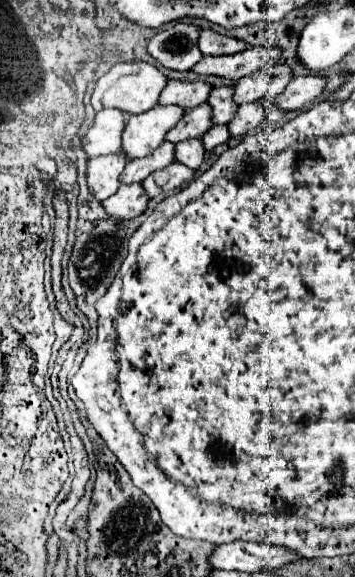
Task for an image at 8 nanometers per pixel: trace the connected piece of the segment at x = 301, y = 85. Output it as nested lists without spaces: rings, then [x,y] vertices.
[[[303,75],[295,77],[291,85],[277,97],[277,99],[265,99],[265,103],[271,107],[281,107],[281,109],[307,109],[323,91],[327,85],[325,75]]]

